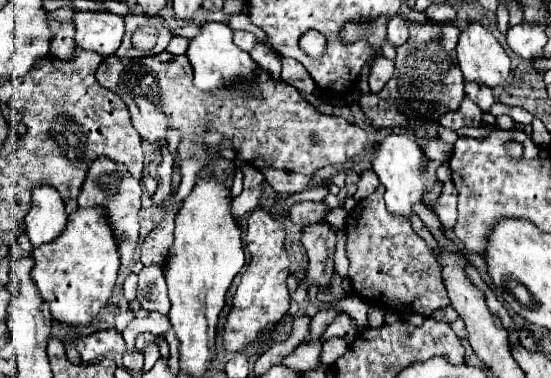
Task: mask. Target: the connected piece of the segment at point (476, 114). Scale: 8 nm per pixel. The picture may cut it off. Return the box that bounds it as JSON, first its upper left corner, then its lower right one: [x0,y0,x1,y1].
[440,98,482,130]

